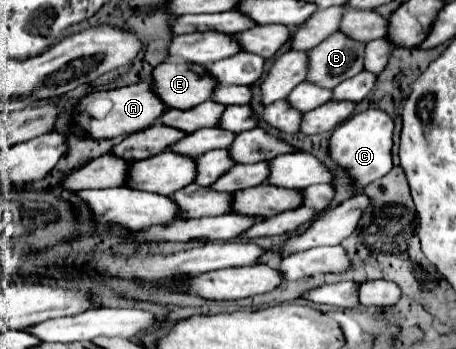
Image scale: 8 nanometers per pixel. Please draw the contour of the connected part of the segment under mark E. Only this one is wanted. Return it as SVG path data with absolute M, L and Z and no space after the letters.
M163 62L153 70L153 90L159 98L177 110L189 110L213 96L217 82L209 78L203 66L191 62Z

